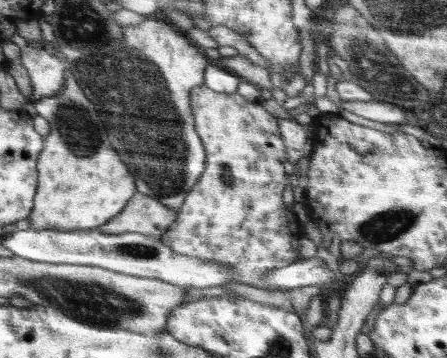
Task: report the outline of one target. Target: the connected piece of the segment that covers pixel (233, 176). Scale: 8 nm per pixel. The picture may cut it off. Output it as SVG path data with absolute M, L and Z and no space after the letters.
M204 84L197 85L191 89L190 104L192 113L194 116L194 128L197 131L197 135L201 138L204 150L206 151L206 168L205 172L197 184L191 188L191 192L185 195L185 199L179 213L176 214L176 220L172 226L161 234L161 241L167 245L173 252L177 252L183 255L193 255L201 259L211 259L214 261L221 261L229 267L235 267L238 272L239 284L249 285L258 289L264 290L279 290L267 287L266 283L262 280L262 274L275 270L276 268L286 267L293 264L300 257L298 251L292 248L291 240L293 237L300 238L302 235L301 229L293 212L288 210L282 200L283 191L289 185L288 175L285 173L283 163L286 161L286 147L281 139L280 132L278 129L278 118L272 116L259 102L250 102L245 97L239 95L237 91L233 93L215 92L210 88L207 88Z

